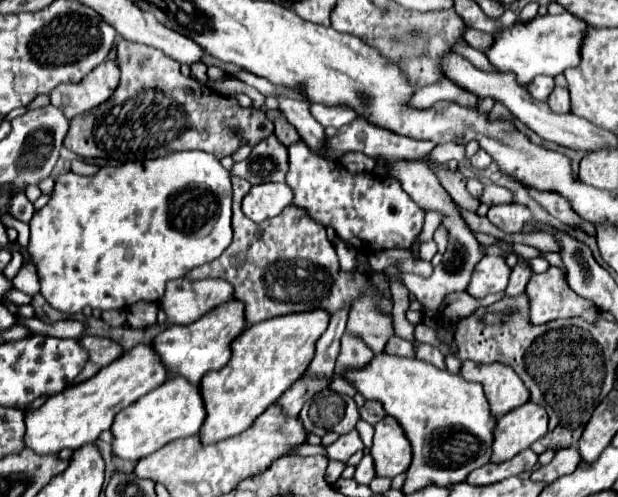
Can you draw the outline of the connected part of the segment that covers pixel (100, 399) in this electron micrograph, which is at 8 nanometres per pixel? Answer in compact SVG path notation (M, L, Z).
M138 345L126 351L112 365L102 369L98 375L84 383L70 385L64 393L50 397L40 409L24 413L24 449L38 455L58 455L62 449L78 449L88 441L96 441L102 431L108 431L114 415L156 389L166 381L166 369L154 353L152 345Z

